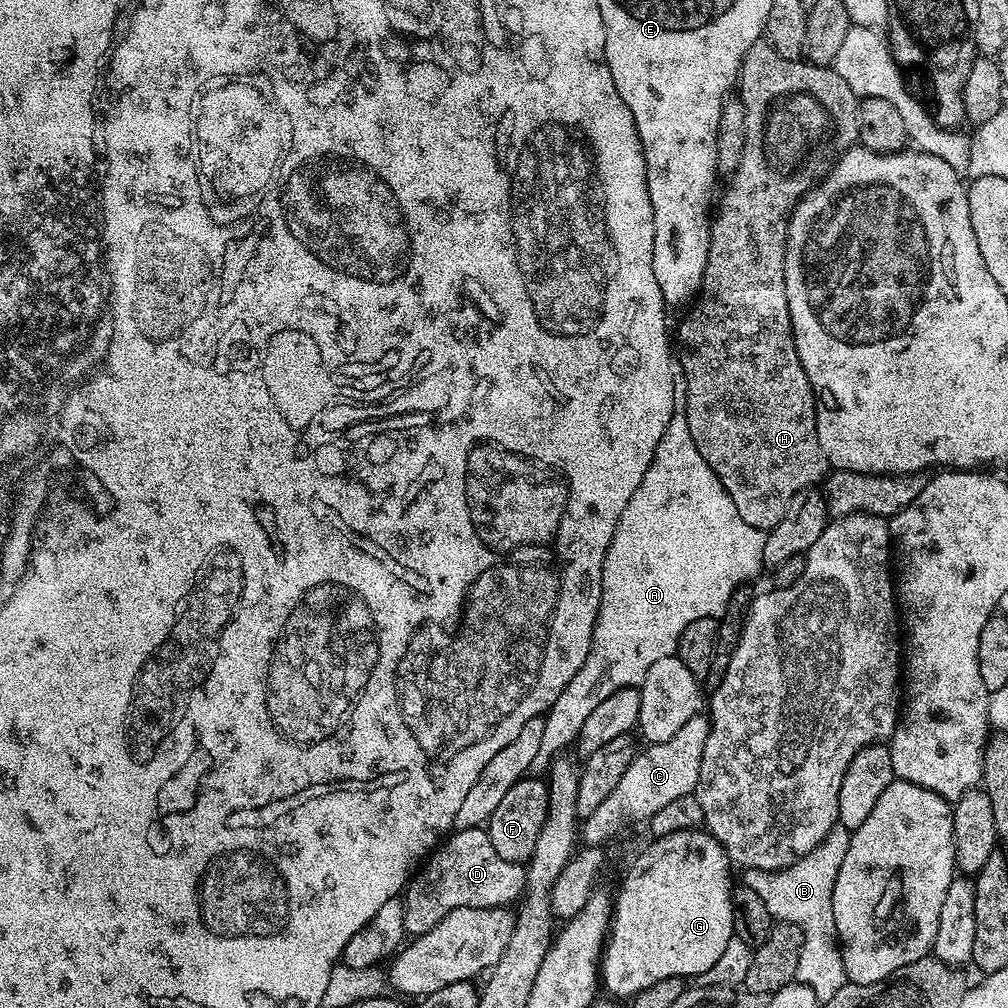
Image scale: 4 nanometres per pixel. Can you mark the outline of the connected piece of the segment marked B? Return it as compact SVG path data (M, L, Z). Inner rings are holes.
M835 827L826 834L824 841L810 854L794 861L789 868L777 872L763 872L757 868L749 868L743 873L743 883L762 902L766 902L766 910L770 910L773 921L781 924L793 924L802 930L802 954L798 954L798 970L795 983L804 984L814 990L814 998L826 1006L838 990L848 980L848 975L842 962L840 942L836 938L834 926L834 878L838 878L838 866L842 866L842 858L850 846L852 832L849 829Z

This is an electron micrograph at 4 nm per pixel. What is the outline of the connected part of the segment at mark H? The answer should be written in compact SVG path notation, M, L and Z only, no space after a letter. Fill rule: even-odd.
M757 42L754 46L750 46L750 50L746 50L738 77L738 98L744 103L746 110L746 146L742 149L742 162L738 162L738 170L727 181L728 189L721 196L719 193L718 203L715 205L714 215L710 220L708 261L706 270L702 274L698 299L687 309L689 310L688 317L680 324L678 364L679 367L680 364L684 367L682 379L686 382L686 390L682 397L682 411L686 414L687 425L690 426L690 438L694 438L694 446L698 446L698 454L702 454L710 470L718 474L726 494L730 494L734 506L738 506L738 514L742 514L743 521L748 522L750 526L770 530L778 526L778 522L782 522L786 514L786 506L790 506L790 498L794 498L794 494L807 488L817 487L830 472L826 454L822 454L822 446L818 446L816 395L810 386L810 378L806 378L806 370L802 370L802 362L794 346L790 306L786 298L784 247L788 241L788 217L796 208L796 203L827 176L832 165L839 160L841 152L848 151L859 141L860 106L856 91L846 86L846 82L838 78L838 74L832 67L823 68L817 64L809 64L803 58L799 60L782 58L782 54L778 54L778 50L774 50L774 46L766 42Z

